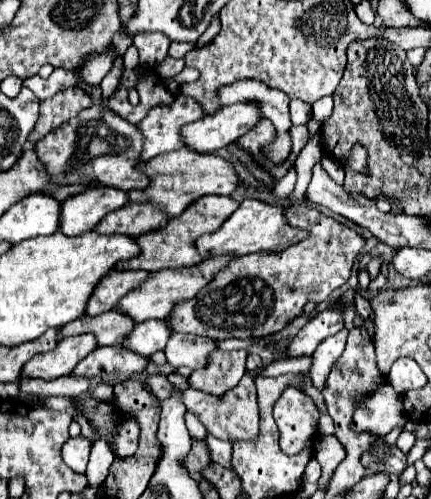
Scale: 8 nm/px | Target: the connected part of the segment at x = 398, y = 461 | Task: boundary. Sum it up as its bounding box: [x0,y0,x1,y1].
[361,439,407,475]

